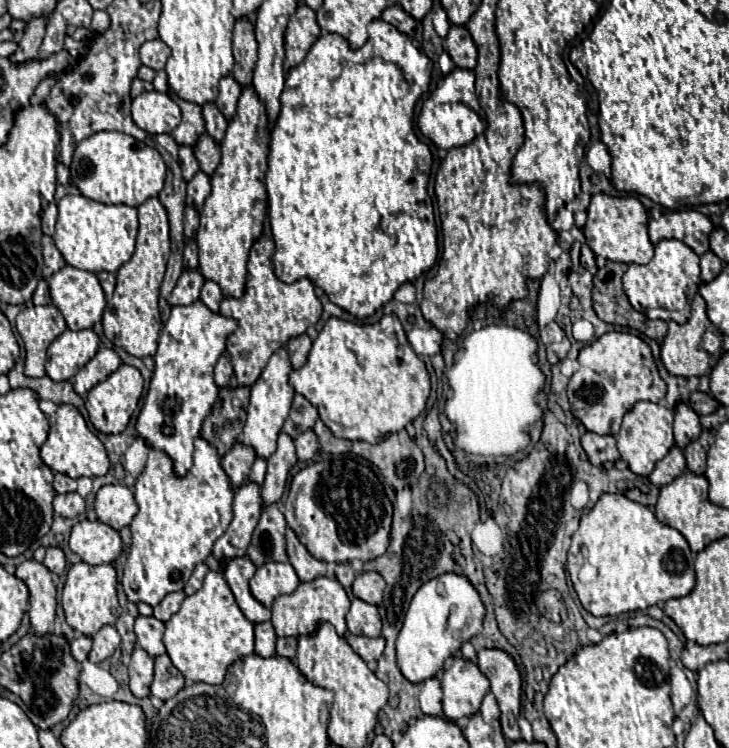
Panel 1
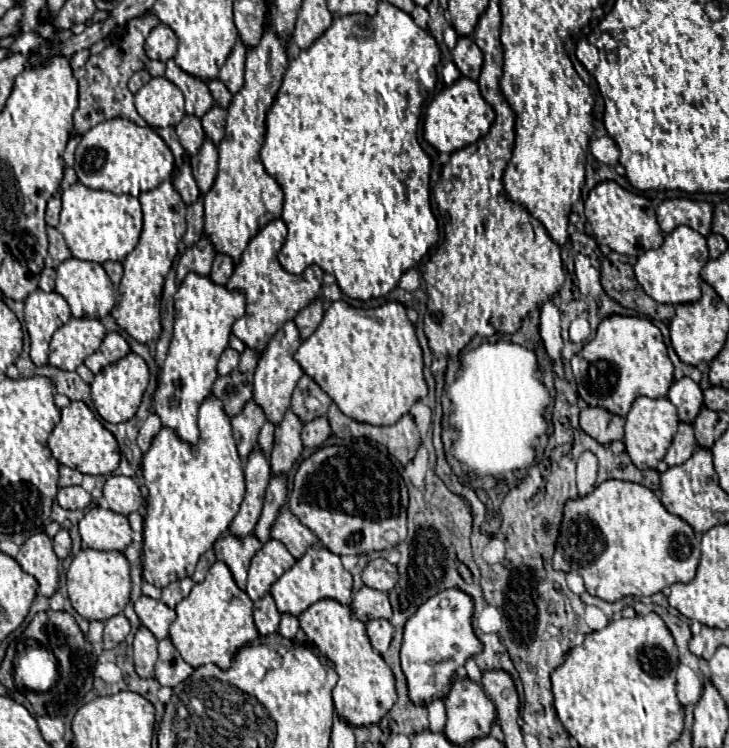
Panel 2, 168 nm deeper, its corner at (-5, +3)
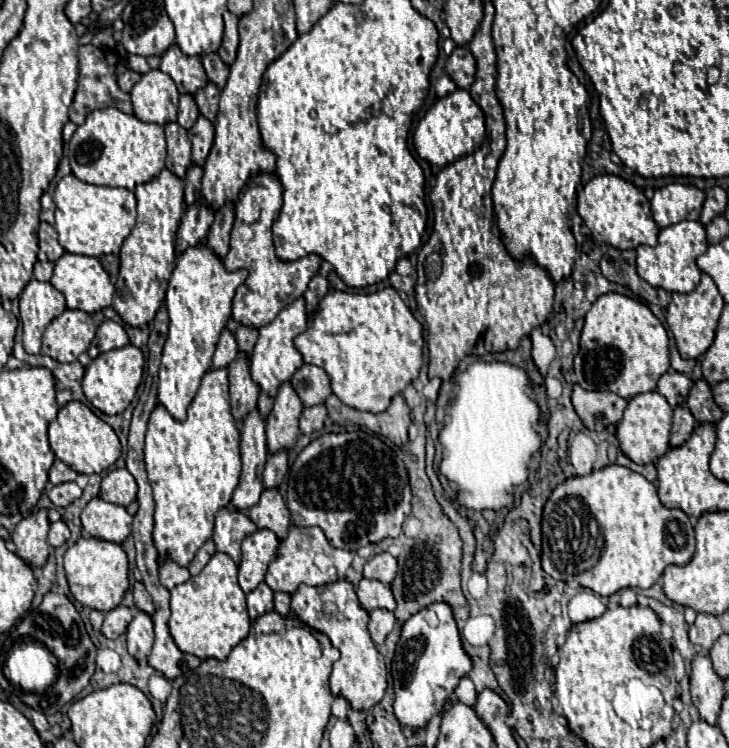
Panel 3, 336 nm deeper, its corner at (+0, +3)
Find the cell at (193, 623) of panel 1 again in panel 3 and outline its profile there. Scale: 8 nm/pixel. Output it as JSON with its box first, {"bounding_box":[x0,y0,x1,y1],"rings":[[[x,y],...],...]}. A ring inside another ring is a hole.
{"bounding_box":[171,553,251,659],"rings":[[[215,553],[203,571],[171,589],[171,635],[177,647],[201,659],[225,659],[229,651],[249,635],[251,619],[247,615],[245,593],[237,583],[237,565],[225,553]]]}

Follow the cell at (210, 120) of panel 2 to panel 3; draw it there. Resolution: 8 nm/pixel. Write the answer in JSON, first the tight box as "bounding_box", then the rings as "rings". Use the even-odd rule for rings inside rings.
{"bounding_box":[195,83,221,121],"rings":[[[207,83],[203,89],[197,89],[195,93],[195,101],[199,105],[199,111],[209,119],[213,121],[215,115],[217,115],[217,107],[219,107],[219,93],[221,89],[215,85],[215,83]]]}

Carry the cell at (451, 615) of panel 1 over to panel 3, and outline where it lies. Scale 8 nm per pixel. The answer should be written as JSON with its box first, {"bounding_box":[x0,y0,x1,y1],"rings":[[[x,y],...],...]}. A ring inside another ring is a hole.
{"bounding_box":[391,603,471,731],"rings":[[[433,603],[419,613],[415,613],[401,631],[401,639],[395,649],[393,665],[391,665],[391,677],[393,677],[393,691],[395,691],[395,701],[393,701],[393,713],[399,721],[401,727],[411,727],[413,731],[423,729],[435,715],[439,715],[455,691],[457,683],[461,677],[465,677],[471,671],[471,659],[461,647],[461,637],[457,631],[457,623],[453,619],[451,607],[447,603]]]}

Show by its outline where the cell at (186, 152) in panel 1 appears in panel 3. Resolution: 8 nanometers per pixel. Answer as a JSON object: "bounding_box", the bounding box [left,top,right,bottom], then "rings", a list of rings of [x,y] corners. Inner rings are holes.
{"bounding_box":[177,93,199,129],"rings":[[[189,93],[179,95],[179,119],[177,119],[177,123],[181,123],[181,127],[191,129],[193,123],[197,121],[197,115],[199,115],[199,109],[197,109],[193,95],[189,95]]]}

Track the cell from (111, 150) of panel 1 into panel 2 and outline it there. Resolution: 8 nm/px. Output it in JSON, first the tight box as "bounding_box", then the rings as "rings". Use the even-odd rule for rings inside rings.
{"bounding_box":[74,119,174,197],"rings":[[[110,119],[98,123],[82,135],[76,147],[74,171],[80,183],[90,189],[138,197],[140,193],[156,189],[160,183],[170,179],[174,171],[174,157],[152,129],[138,127],[126,119]]]}

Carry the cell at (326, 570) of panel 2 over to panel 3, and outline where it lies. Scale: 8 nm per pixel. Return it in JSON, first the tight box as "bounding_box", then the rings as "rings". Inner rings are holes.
{"bounding_box":[265,525,339,593],"rings":[[[291,525],[289,533],[285,539],[279,541],[277,545],[277,557],[269,563],[269,571],[265,575],[265,583],[273,589],[273,591],[285,591],[285,593],[293,593],[297,591],[297,587],[301,583],[305,585],[325,585],[325,583],[333,583],[339,579],[335,567],[331,565],[327,571],[321,571],[315,565],[315,557],[317,555],[333,555],[333,547],[327,541],[325,533],[321,531],[321,527],[299,527],[299,525]]]}

